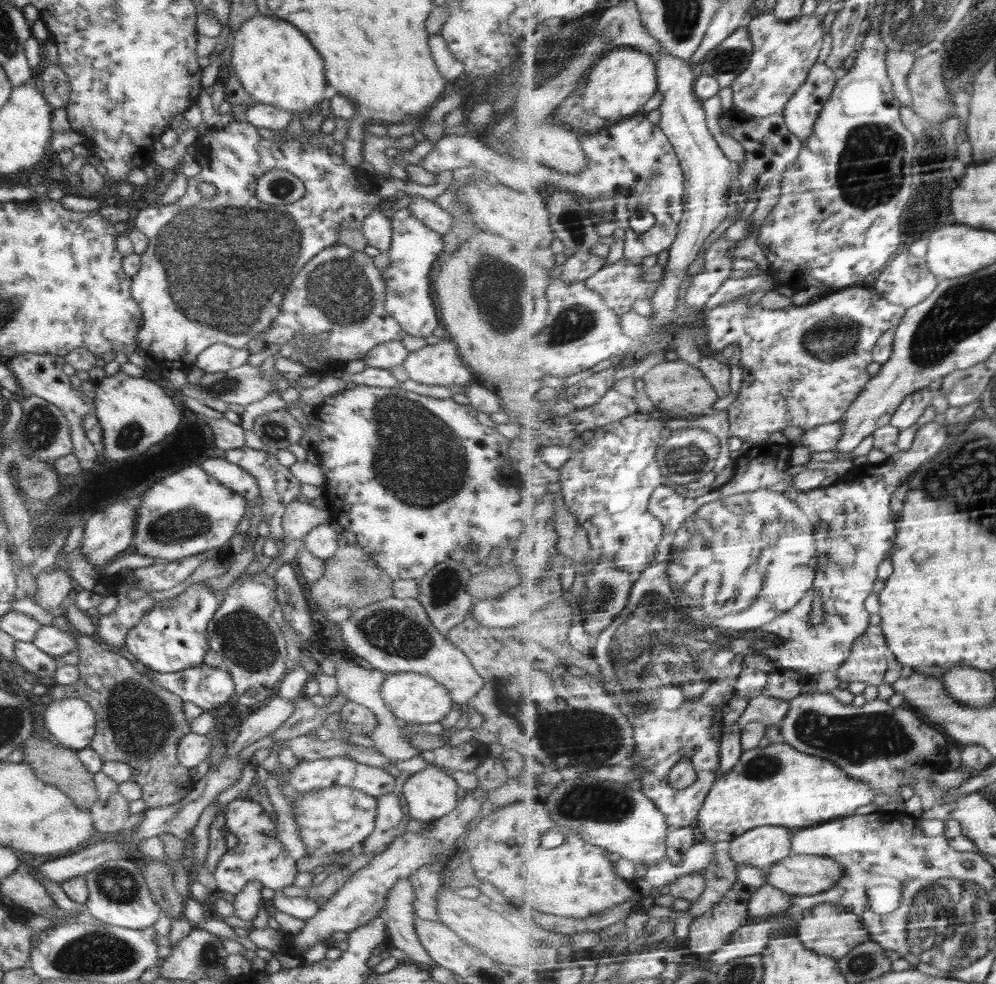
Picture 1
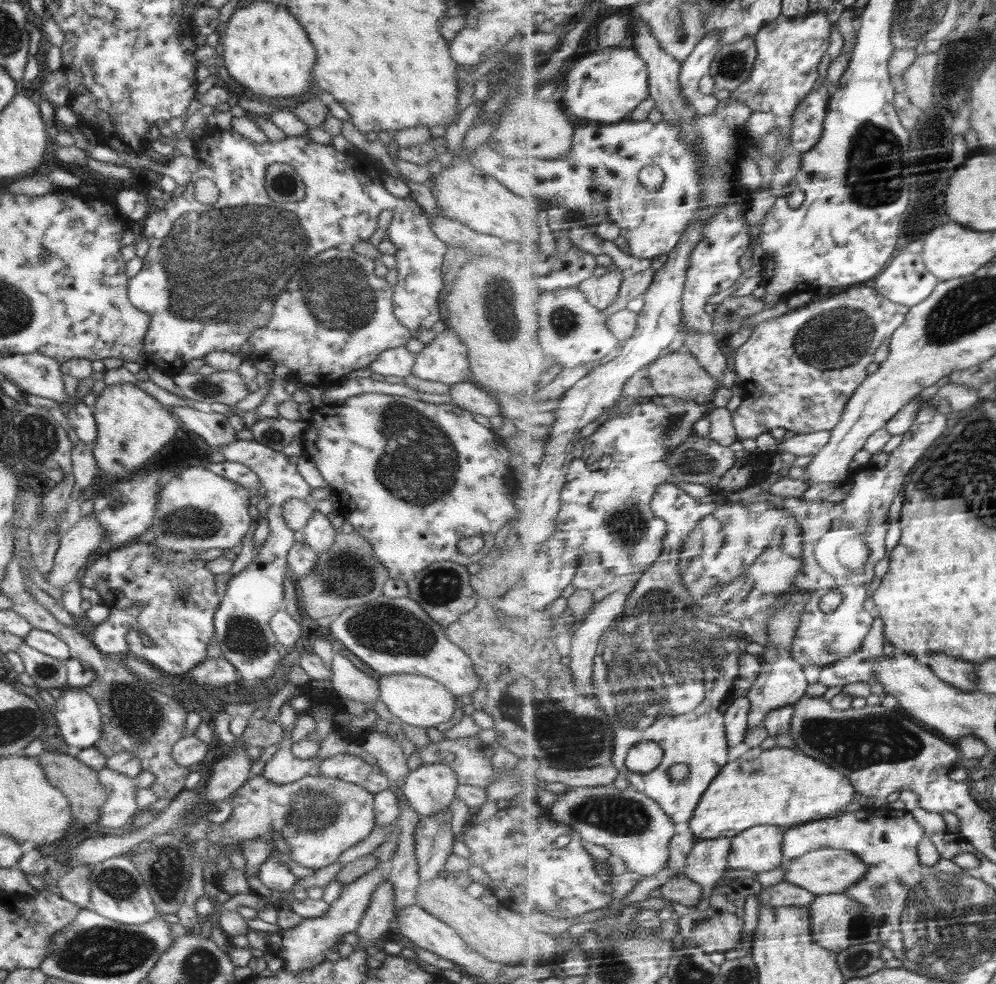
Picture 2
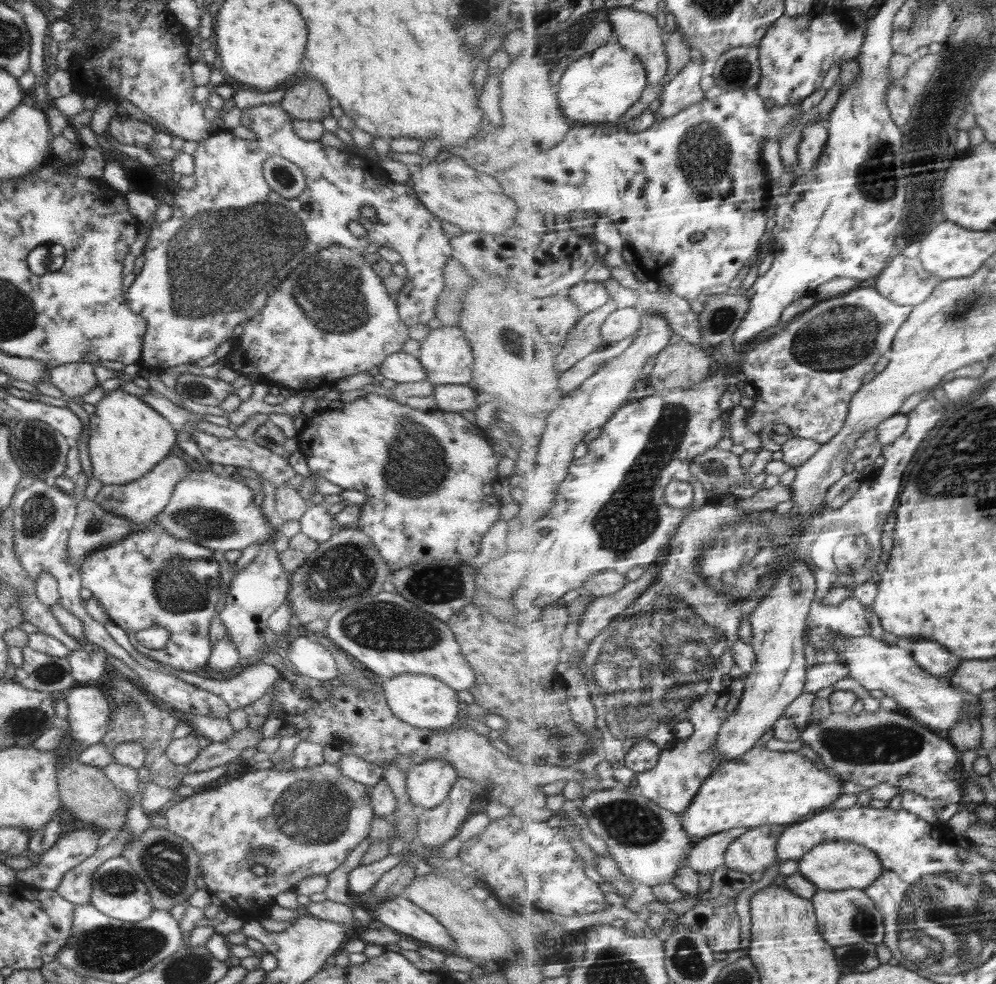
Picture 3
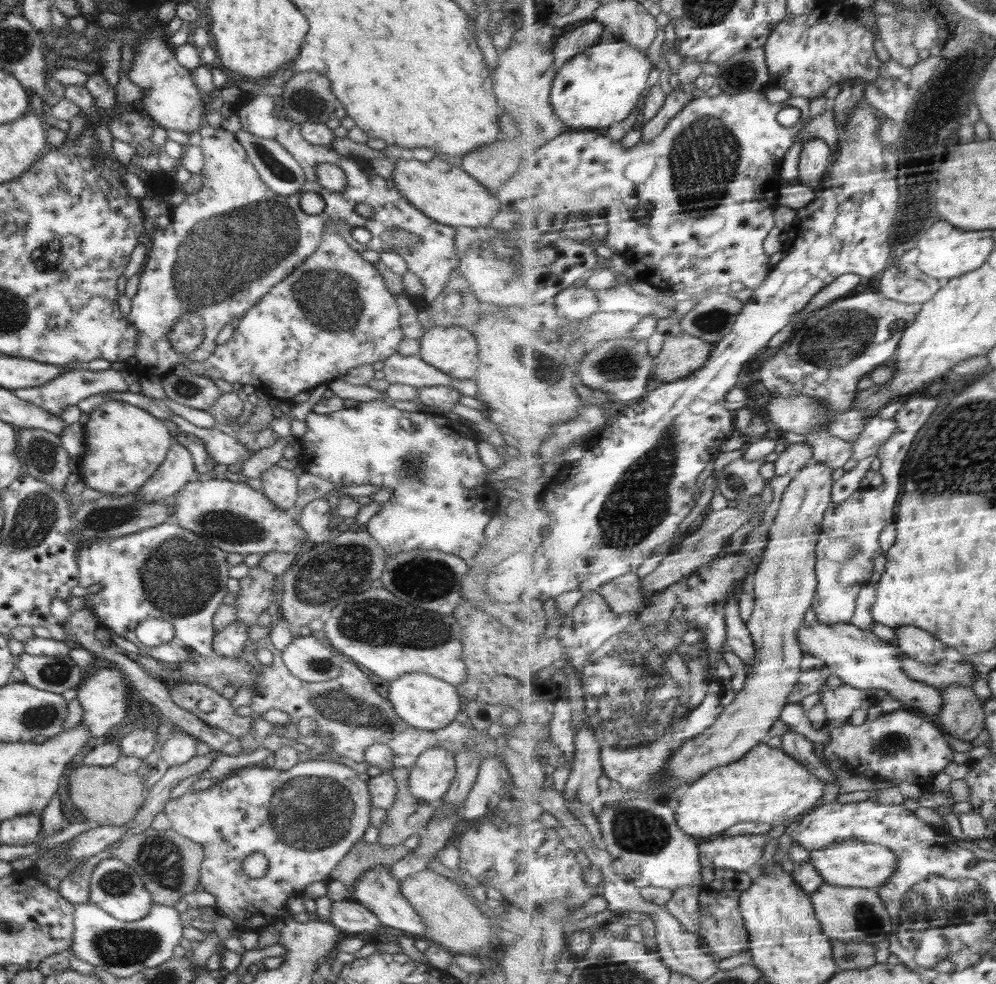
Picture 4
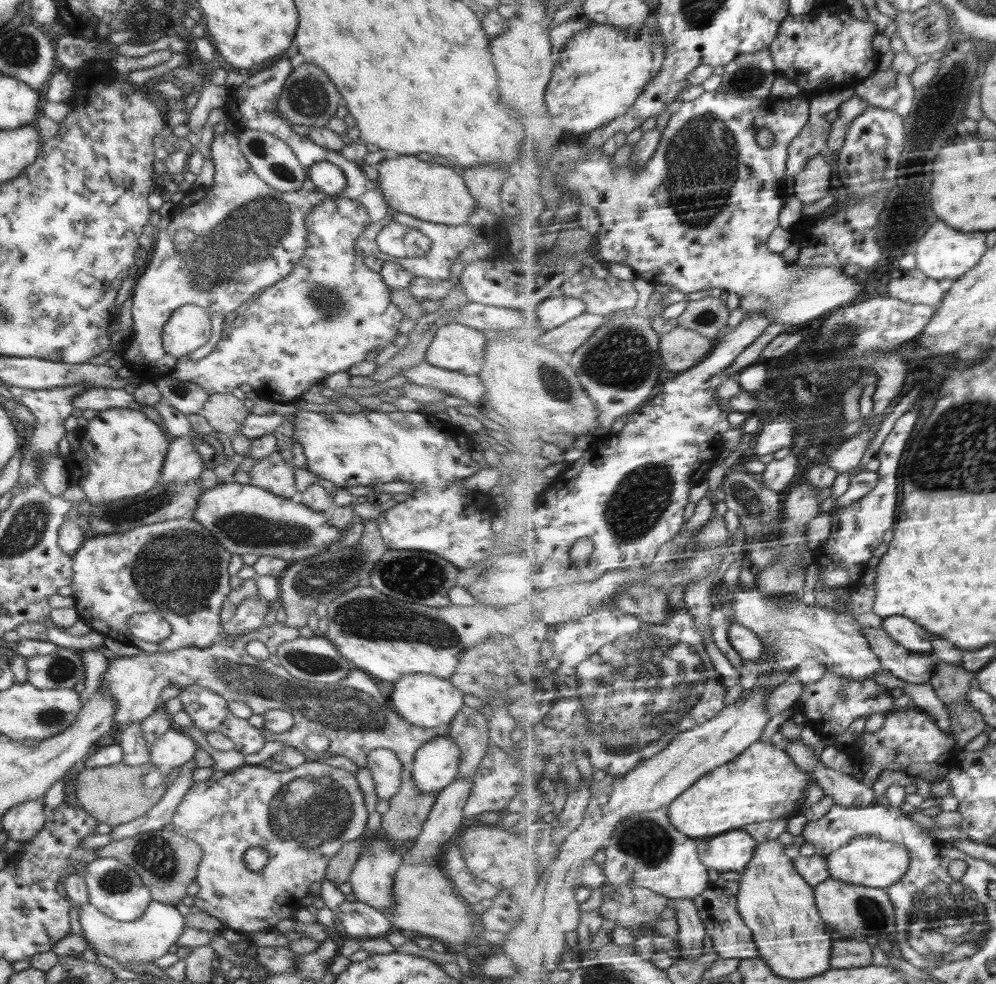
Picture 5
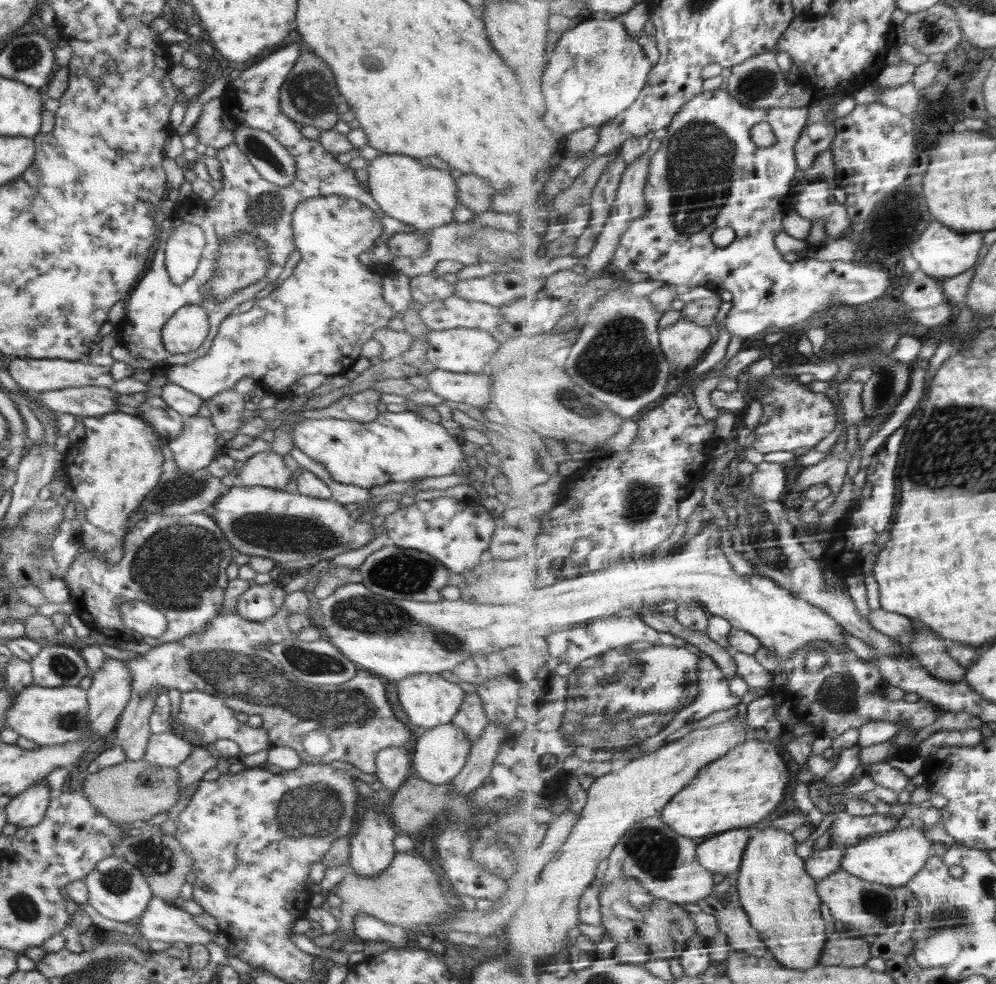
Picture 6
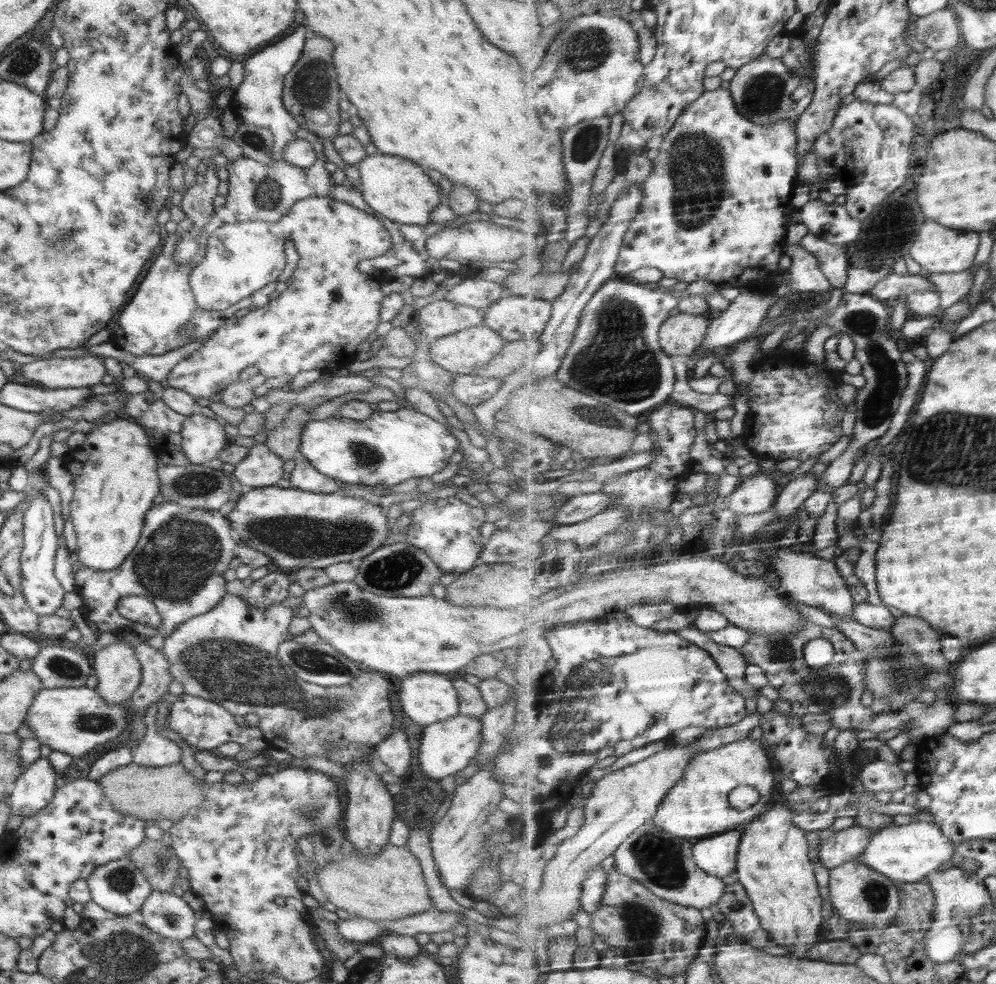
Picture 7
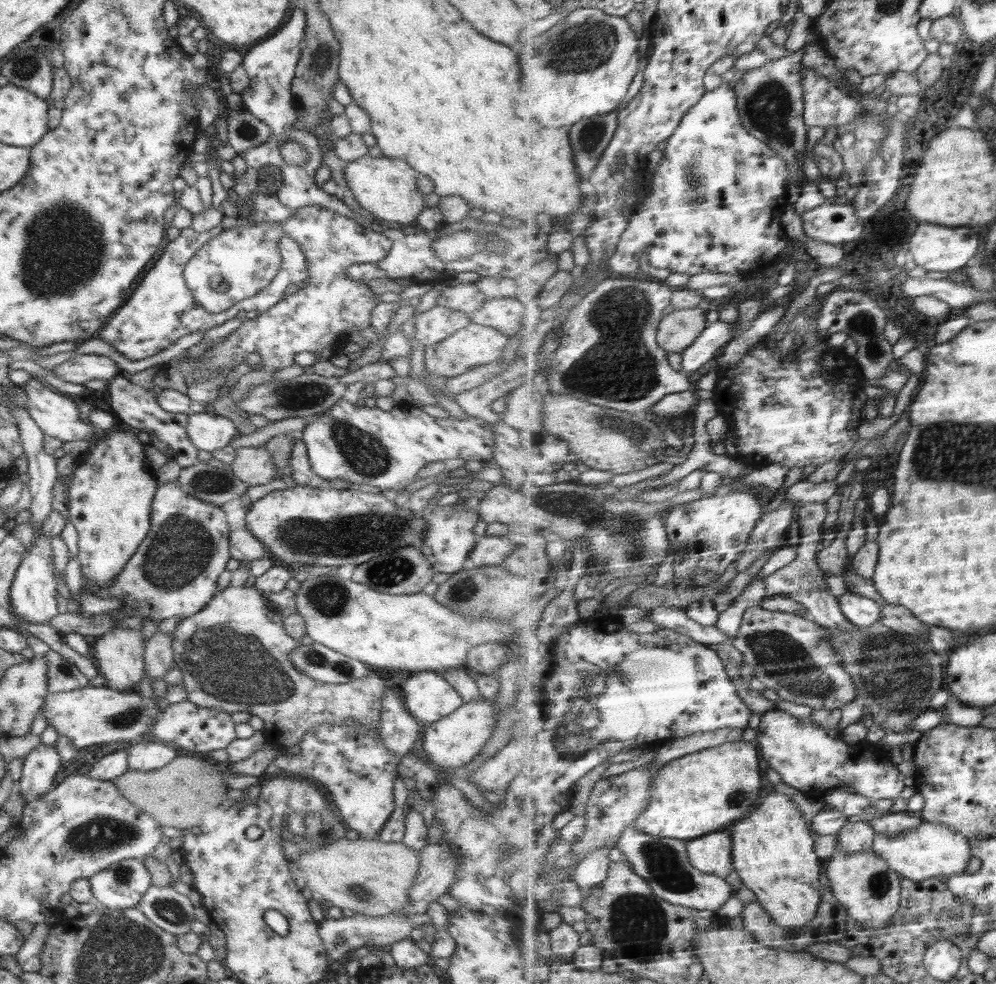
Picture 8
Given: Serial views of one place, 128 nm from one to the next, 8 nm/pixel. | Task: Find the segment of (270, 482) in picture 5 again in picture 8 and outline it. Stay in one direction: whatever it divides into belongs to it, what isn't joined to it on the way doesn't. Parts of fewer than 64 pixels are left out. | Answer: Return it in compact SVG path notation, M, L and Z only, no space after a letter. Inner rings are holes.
M263 447L236 449L230 466L235 478L252 486L270 483L277 472L268 450Z

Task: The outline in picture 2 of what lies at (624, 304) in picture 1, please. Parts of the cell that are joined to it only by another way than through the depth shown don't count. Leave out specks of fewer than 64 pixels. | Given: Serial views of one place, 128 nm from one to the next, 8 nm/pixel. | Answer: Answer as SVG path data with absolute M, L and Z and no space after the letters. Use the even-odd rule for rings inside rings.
M619 267L613 268L605 275L600 277L594 276L584 281L579 290L586 292L586 296L590 298L590 302L594 306L598 306L600 310L606 310L608 306L612 306L618 296L620 296L620 288L622 282L628 273L622 271Z

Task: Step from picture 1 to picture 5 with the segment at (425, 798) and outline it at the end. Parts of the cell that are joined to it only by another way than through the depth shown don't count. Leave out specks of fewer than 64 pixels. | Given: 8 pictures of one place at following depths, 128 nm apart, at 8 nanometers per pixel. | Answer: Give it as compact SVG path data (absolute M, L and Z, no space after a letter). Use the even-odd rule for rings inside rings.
M438 735L418 748L409 769L414 783L420 790L438 794L457 778L460 760L458 743L449 735Z

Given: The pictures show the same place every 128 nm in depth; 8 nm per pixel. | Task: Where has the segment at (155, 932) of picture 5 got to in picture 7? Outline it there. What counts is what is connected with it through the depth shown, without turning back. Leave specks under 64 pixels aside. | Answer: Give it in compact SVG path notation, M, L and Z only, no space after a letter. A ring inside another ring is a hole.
M153 890L141 907L144 926L178 942L194 936L196 916L180 896Z

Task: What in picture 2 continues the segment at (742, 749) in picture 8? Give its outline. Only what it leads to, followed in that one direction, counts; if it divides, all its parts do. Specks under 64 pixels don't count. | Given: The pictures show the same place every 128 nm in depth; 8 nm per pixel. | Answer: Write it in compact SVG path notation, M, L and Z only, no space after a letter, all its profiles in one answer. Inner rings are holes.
M775 746L771 749L755 748L739 760L730 761L720 775L714 779L694 817L689 822L690 828L699 840L715 839L722 836L737 837L745 830L758 825L778 825L781 827L795 827L804 823L836 816L842 808L852 804L858 788L841 771L807 755L802 750L789 747Z

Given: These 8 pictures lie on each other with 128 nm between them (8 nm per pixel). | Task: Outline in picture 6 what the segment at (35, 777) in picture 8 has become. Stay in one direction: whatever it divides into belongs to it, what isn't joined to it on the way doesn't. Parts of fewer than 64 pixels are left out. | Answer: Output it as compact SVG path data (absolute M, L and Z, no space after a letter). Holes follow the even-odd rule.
M44 779L12 798L5 806L6 822L20 827L30 827L42 822L54 794Z

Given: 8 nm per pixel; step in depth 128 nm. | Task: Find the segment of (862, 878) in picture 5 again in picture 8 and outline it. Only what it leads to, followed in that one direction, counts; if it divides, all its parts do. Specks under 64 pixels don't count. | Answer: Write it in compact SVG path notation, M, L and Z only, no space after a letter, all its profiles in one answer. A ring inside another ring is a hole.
M925 820L922 826L908 830L900 836L878 833L873 848L882 857L888 859L893 870L916 881L924 881L933 877L946 879L953 875L965 874L968 864L974 858L970 837L956 832L951 826Z

